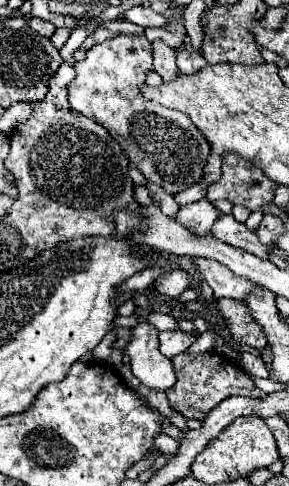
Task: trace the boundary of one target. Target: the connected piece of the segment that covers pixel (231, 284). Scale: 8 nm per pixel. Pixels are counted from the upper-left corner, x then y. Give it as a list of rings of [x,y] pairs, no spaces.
[[[194,257],[192,259],[196,271],[208,281],[208,285],[214,289],[214,295],[218,299],[222,297],[230,297],[230,299],[244,299],[254,283],[244,279],[244,277],[236,277],[232,271],[228,271],[224,265],[220,265],[218,261],[212,259],[202,259],[202,257]]]

